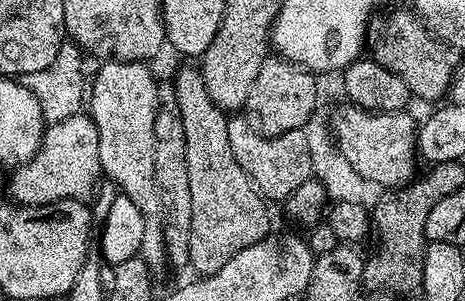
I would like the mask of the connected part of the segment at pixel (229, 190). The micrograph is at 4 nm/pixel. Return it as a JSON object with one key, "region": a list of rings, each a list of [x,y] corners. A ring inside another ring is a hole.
{"region":[[[200,67],[179,69],[177,77],[171,81],[171,87],[179,102],[183,134],[187,138],[187,178],[191,182],[191,246],[188,267],[194,268],[198,277],[210,276],[223,270],[225,263],[235,254],[239,254],[239,250],[247,250],[247,246],[270,235],[269,212],[265,209],[267,204],[261,193],[249,181],[243,166],[235,162],[235,154],[231,154],[230,117],[217,108],[215,102],[211,102],[211,94],[207,94],[207,84],[203,82]]]}

